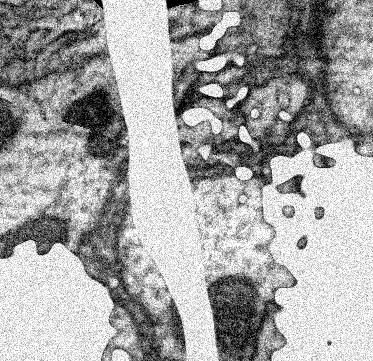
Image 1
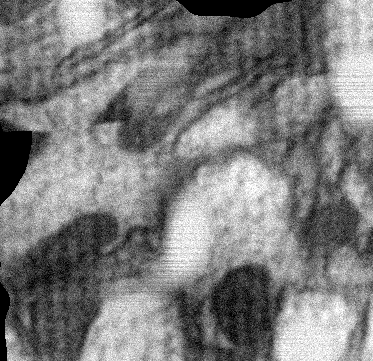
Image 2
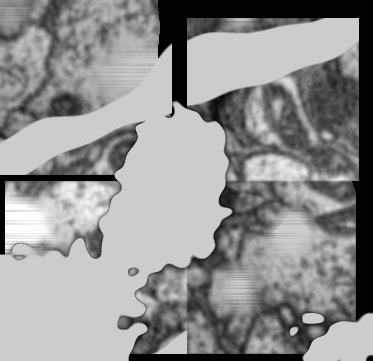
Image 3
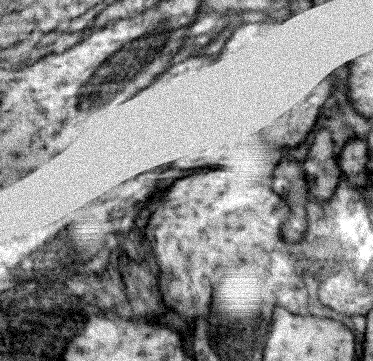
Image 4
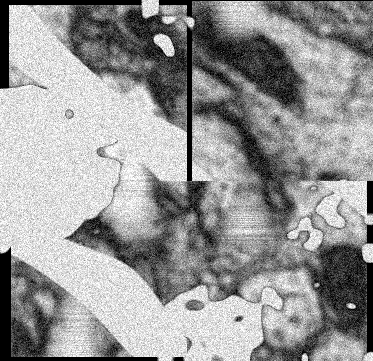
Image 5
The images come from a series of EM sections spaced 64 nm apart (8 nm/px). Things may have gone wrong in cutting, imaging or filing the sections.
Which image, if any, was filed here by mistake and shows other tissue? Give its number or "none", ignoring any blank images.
3

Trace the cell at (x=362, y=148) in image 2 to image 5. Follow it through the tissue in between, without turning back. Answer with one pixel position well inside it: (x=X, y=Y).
(x=45, y=302)

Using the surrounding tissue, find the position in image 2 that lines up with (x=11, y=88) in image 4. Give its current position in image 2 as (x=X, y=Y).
(x=31, y=121)

